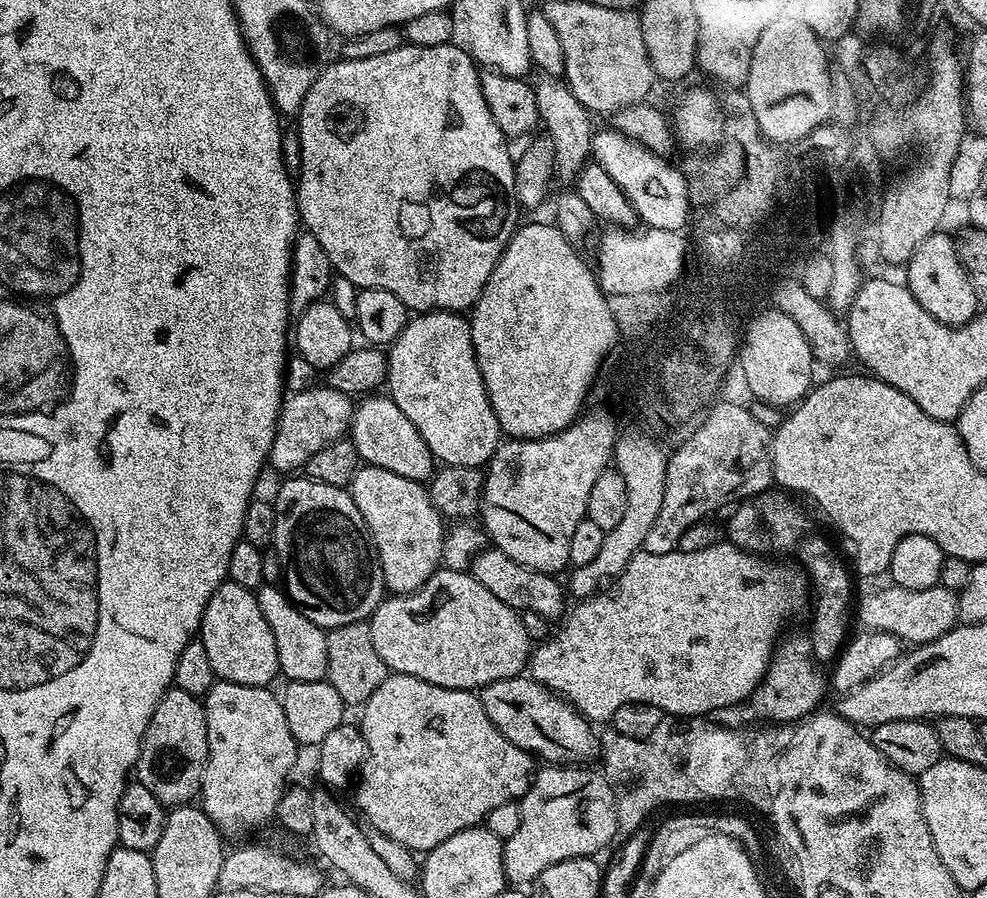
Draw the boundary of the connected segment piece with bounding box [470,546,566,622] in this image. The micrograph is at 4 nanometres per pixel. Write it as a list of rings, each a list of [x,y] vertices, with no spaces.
[[[485,546],[472,557],[470,573],[474,579],[486,586],[490,593],[494,594],[499,601],[515,608],[519,613],[533,612],[542,614],[549,622],[556,622],[565,615],[564,596],[565,589],[555,575],[550,572],[539,572],[530,566],[522,566],[522,562],[514,562],[506,553],[495,546]]]

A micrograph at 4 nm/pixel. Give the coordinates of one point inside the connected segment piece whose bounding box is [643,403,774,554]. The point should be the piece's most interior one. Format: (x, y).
(729, 457)

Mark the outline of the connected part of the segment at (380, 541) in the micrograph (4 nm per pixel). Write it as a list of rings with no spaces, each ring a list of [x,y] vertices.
[[[361,466],[352,476],[350,491],[376,547],[385,589],[392,594],[419,590],[441,567],[446,535],[445,521],[432,505],[427,487],[421,481],[390,474],[390,470]]]

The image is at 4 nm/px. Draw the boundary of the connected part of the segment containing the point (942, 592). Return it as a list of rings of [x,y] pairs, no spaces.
[[[895,586],[880,588],[872,592],[860,604],[860,620],[865,629],[874,632],[885,632],[899,638],[908,646],[929,644],[951,628],[957,627],[958,614],[957,593],[939,586],[926,590],[906,590]]]

